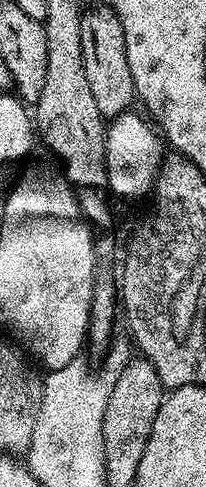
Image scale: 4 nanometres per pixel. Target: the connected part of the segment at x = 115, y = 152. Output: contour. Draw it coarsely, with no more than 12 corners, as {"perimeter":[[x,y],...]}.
{"perimeter":[[143,115],[111,117],[104,133],[107,191],[151,193],[162,140]]}

